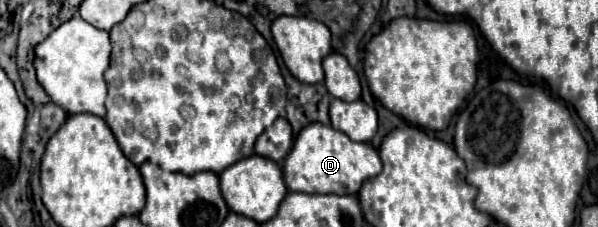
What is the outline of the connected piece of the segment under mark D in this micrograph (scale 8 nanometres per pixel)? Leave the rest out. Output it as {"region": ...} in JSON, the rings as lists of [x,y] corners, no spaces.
{"region":[[[304,126],[282,164],[284,182],[288,190],[308,194],[358,194],[362,182],[366,178],[376,176],[380,170],[382,162],[372,144],[352,142],[346,134],[340,134],[340,130],[332,126]]]}

